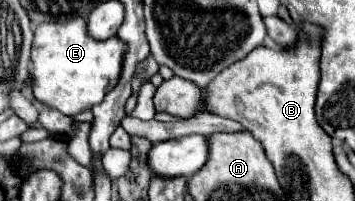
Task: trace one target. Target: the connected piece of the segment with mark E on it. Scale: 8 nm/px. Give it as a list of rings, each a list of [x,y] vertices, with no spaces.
[[[81,17],[69,23],[41,23],[35,29],[31,47],[31,89],[37,103],[57,109],[63,115],[77,115],[91,109],[119,81],[123,51],[125,45],[117,37],[107,41],[91,39],[85,33]]]

